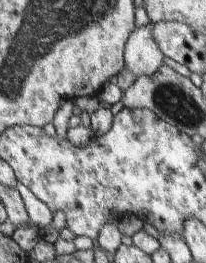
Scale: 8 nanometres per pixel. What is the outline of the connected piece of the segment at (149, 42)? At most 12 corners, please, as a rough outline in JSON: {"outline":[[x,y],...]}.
{"outline":[[149,25],[132,29],[124,68],[135,79],[163,63]]}

